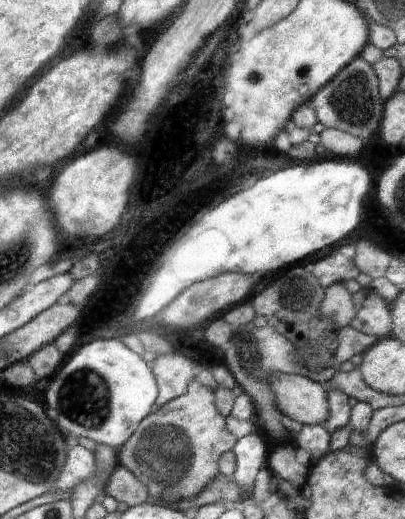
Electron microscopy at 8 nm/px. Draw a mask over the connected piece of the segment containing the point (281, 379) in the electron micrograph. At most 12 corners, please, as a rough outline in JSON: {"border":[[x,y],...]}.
{"border":[[276,373],[270,385],[283,416],[325,426],[324,384]]}

